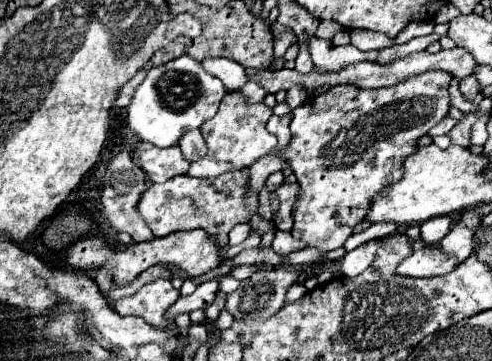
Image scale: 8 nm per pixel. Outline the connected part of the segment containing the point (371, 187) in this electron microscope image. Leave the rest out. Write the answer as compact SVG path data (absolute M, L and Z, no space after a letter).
M427 71L423 75L417 75L417 77L411 77L403 83L397 83L393 87L387 87L387 93L379 93L377 89L359 89L355 85L337 85L333 87L331 91L325 91L323 95L315 95L309 99L309 109L303 109L303 107L297 107L293 109L293 121L291 121L291 153L279 153L293 169L295 177L297 177L297 183L301 187L301 193L295 201L295 209L293 209L293 229L291 229L291 235L295 239L301 239L305 243L309 243L311 247L317 247L317 249L323 249L323 251L331 251L331 249L339 249L343 247L343 243L347 241L347 237L351 235L355 223L359 223L371 203L371 199L375 197L375 193L383 191L389 183L401 179L401 163L407 155L415 153L415 143L421 135L425 135L433 125L437 125L445 115L447 115L447 109L449 109L449 81L451 81L451 73L447 71Z

